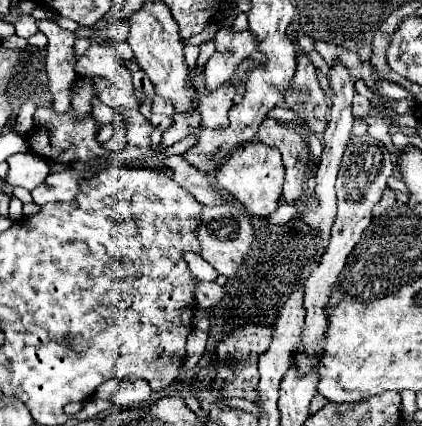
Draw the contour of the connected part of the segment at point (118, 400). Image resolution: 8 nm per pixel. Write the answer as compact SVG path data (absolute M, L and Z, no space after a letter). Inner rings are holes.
M121 378L119 390L115 392L115 396L111 398L115 404L123 406L123 408L137 408L137 406L145 406L155 398L155 392L151 390L147 380L135 378Z

